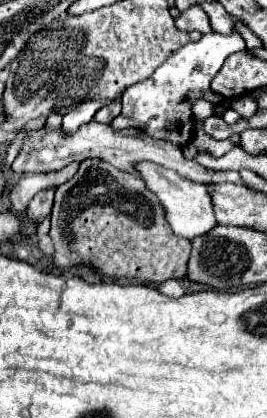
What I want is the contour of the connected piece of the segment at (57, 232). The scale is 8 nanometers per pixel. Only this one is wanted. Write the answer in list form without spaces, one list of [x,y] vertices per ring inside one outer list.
[[[99,159],[83,161],[75,177],[57,187],[49,235],[55,245],[53,265],[61,269],[93,265],[107,277],[127,277],[149,283],[163,283],[167,279],[185,279],[187,273],[191,241],[173,235],[171,227],[167,227],[163,219],[163,209],[159,207],[159,201],[155,201],[155,195],[151,195],[151,191],[143,187],[143,181]]]

